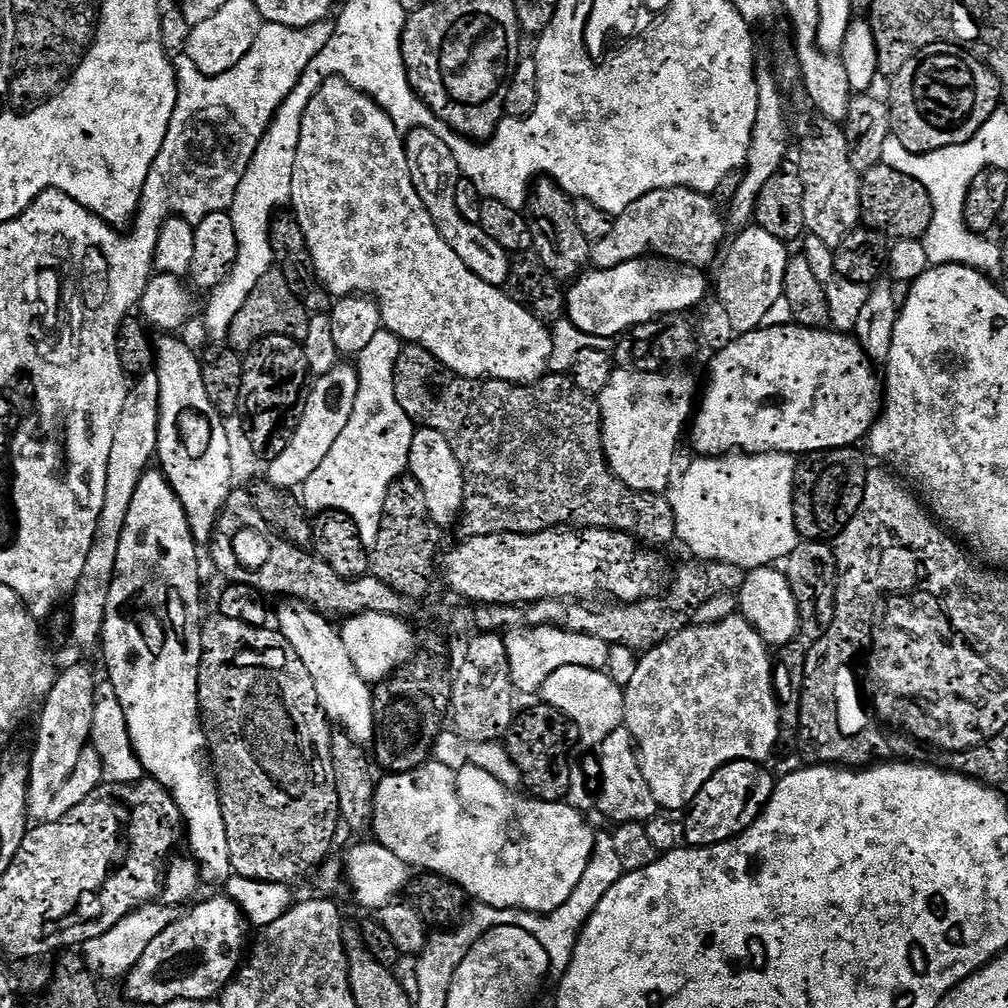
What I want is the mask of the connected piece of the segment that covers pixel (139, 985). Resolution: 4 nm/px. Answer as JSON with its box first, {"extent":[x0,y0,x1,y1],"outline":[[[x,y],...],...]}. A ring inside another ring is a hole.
{"extent":[123,894,246,1006],"outline":[[[227,894],[204,901],[193,912],[186,916],[181,915],[170,926],[166,926],[166,930],[162,930],[162,934],[158,934],[158,938],[154,938],[154,942],[146,946],[146,954],[138,958],[138,962],[126,973],[123,981],[129,998],[140,1004],[160,1006],[167,1006],[175,1000],[216,1000],[242,967],[246,956],[244,928],[246,929],[244,913]]]}

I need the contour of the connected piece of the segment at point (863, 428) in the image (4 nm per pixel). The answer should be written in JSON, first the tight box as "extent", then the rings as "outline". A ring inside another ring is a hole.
{"extent":[690,323,878,458],"outline":[[[798,323],[791,324],[768,324],[767,326],[761,326],[755,328],[753,332],[746,332],[740,335],[737,335],[734,340],[730,342],[725,349],[722,349],[720,352],[715,353],[711,357],[712,360],[712,369],[708,372],[708,389],[704,392],[704,401],[699,401],[698,407],[694,412],[694,419],[690,424],[690,432],[692,428],[692,444],[697,448],[699,455],[704,458],[724,458],[729,454],[755,454],[758,452],[791,452],[793,454],[815,454],[817,452],[829,452],[831,448],[851,448],[853,446],[859,445],[867,437],[869,430],[872,428],[873,424],[876,422],[878,415],[878,384],[876,388],[876,372],[874,369],[873,361],[869,360],[868,355],[862,350],[862,346],[856,341],[855,335],[845,334],[842,332],[837,332],[835,330],[825,330],[824,328],[804,328]]]}

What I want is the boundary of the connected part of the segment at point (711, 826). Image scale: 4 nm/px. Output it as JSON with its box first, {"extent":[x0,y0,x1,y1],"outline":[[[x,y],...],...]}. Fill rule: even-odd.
{"extent":[682,760,776,848],"outline":[[[739,760],[722,766],[698,790],[692,799],[686,815],[683,817],[682,836],[694,848],[709,848],[712,844],[720,844],[723,840],[732,840],[742,835],[762,814],[772,792],[776,788],[774,776],[764,769],[763,763],[754,760]]]}

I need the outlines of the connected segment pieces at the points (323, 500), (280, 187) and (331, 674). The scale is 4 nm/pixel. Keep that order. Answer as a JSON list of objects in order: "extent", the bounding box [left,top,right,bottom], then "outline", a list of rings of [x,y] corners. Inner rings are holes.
[{"extent":[302,330,417,546],"outline":[[[381,330],[366,350],[358,353],[360,385],[354,414],[350,414],[346,430],[338,434],[338,442],[326,454],[322,466],[302,485],[302,503],[309,513],[344,512],[358,526],[366,546],[378,538],[388,485],[395,477],[405,475],[410,442],[417,430],[396,397],[396,363],[401,351],[401,340],[393,332]]]},{"extent":[204,87,316,340],"outline":[[[296,87],[276,112],[272,125],[262,138],[232,203],[230,211],[234,222],[234,234],[238,234],[236,265],[232,267],[227,280],[211,293],[212,301],[208,304],[208,314],[204,318],[209,334],[216,340],[229,339],[234,318],[242,310],[242,306],[246,306],[252,291],[260,287],[262,278],[266,278],[266,274],[273,271],[272,221],[277,215],[276,208],[292,203],[294,162],[302,130],[302,118],[306,114],[310,98],[314,98],[316,93],[315,87],[304,87]]]},{"extent":[275,598,376,746],"outline":[[[288,598],[283,603],[280,613],[277,616],[275,613],[275,623],[276,620],[280,623],[277,624],[278,631],[288,639],[290,646],[294,646],[298,658],[306,662],[306,670],[310,670],[310,678],[314,678],[322,710],[333,725],[348,733],[351,740],[361,746],[371,745],[376,738],[376,711],[372,701],[374,692],[362,674],[354,670],[354,662],[350,662],[350,653],[340,637],[340,628],[302,600]]]}]

